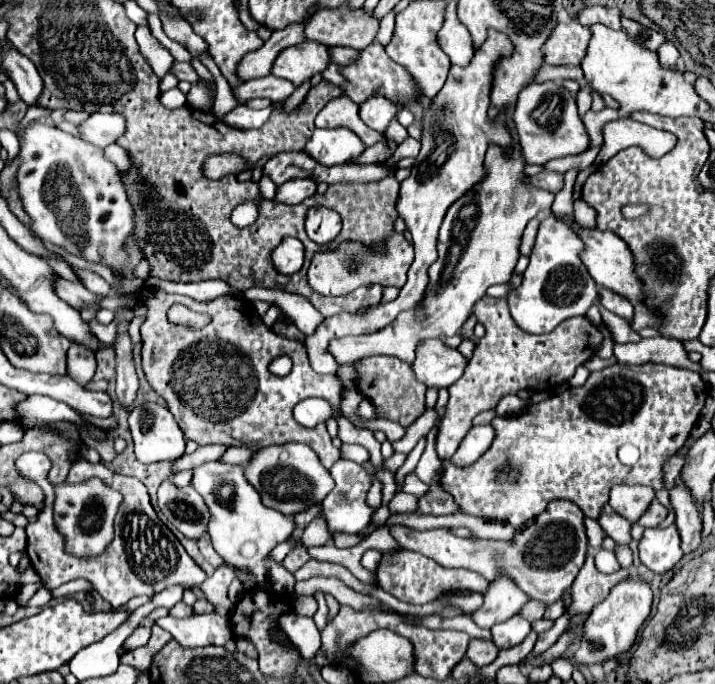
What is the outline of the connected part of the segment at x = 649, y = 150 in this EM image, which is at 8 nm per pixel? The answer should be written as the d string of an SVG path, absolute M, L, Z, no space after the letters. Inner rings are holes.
M614 120L608 122L604 128L604 146L602 152L596 158L596 164L608 162L612 156L616 156L620 150L638 146L642 148L650 158L660 158L668 154L676 146L676 136L666 130L656 130L652 126L640 124L636 120Z

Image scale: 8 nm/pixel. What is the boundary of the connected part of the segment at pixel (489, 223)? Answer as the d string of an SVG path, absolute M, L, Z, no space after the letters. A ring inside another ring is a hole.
M518 144L512 152L504 152L496 146L488 148L486 168L488 176L472 188L468 196L456 200L444 216L438 236L438 260L428 268L430 282L424 298L414 310L402 312L388 328L376 332L376 342L386 354L412 362L420 340L458 334L470 318L472 306L486 294L486 290L510 280L520 256L520 236L528 220L536 218L542 210L550 210L554 194L524 184L524 160Z

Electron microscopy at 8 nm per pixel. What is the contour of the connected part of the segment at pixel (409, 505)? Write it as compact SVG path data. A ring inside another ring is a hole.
M398 492L388 506L390 506L390 512L408 512L408 510L414 512L414 510L418 510L418 500L420 498L416 498L416 496L410 496L406 492Z

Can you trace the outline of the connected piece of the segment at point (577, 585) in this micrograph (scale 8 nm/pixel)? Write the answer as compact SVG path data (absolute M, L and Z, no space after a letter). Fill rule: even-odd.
M588 552L586 554L586 562L582 566L582 572L576 576L570 592L572 592L572 612L576 614L588 614L596 604L600 604L610 588L614 584L618 584L620 580L624 580L624 576L628 576L628 570L618 570L616 574L600 574L594 566L594 554Z

